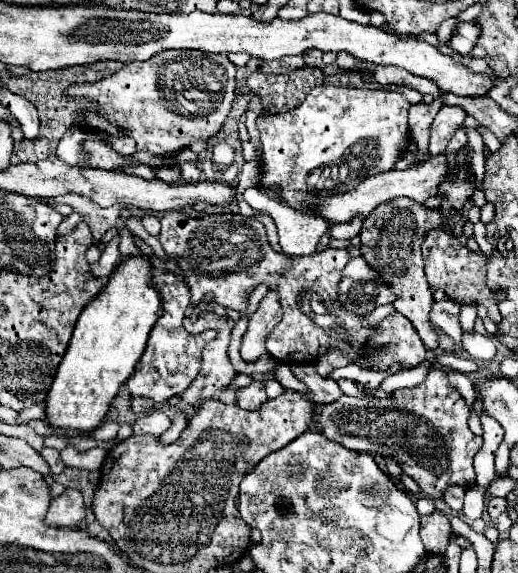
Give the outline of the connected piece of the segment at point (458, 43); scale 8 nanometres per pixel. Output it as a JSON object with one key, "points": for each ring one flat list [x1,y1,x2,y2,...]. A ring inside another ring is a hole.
{"points":[[457,23,455,31,449,39,449,45,459,55,469,55,471,49,475,47,477,37,479,37,479,25,475,25,475,23]]}

